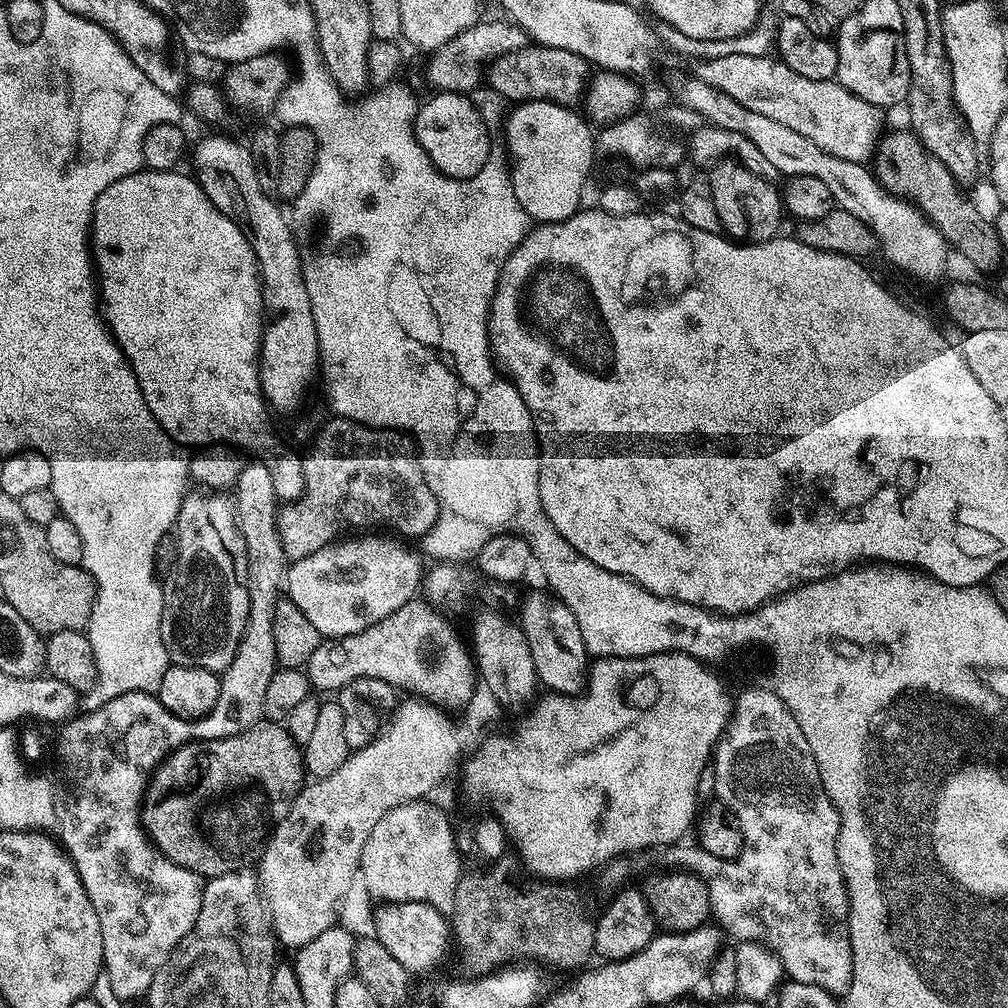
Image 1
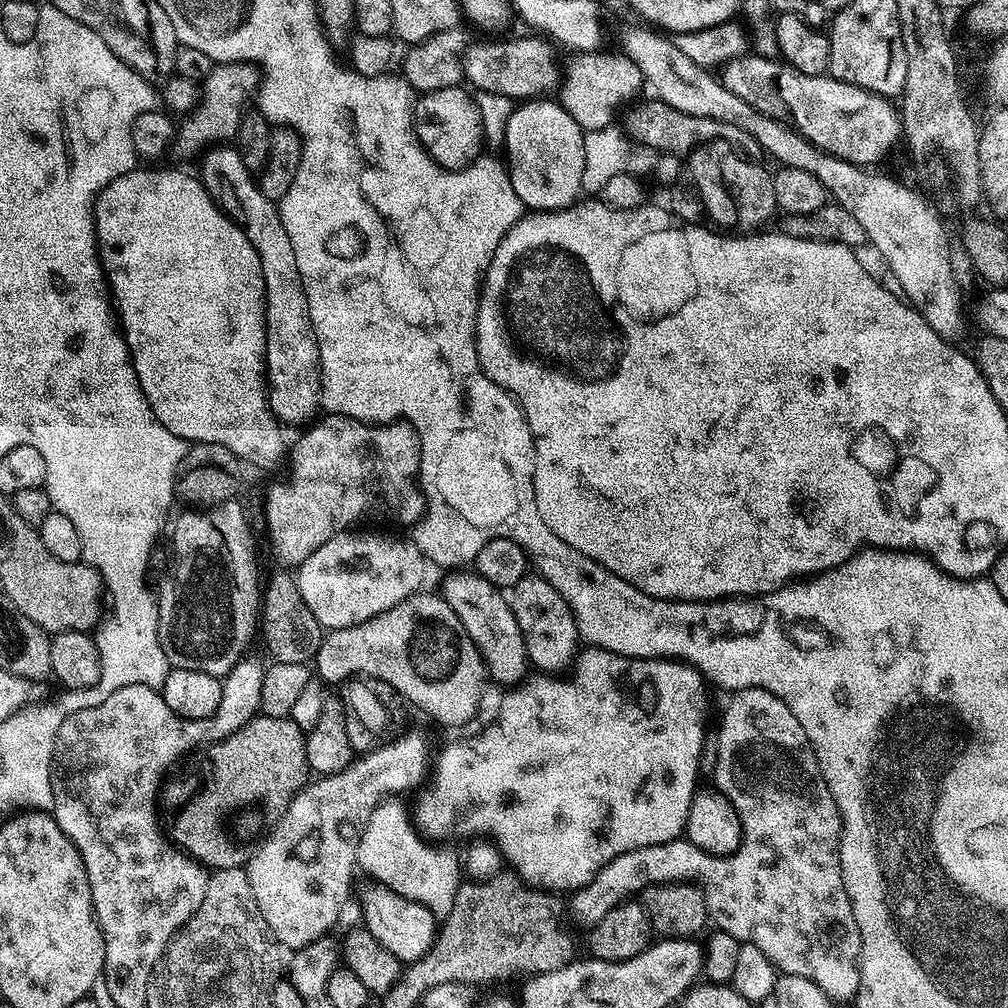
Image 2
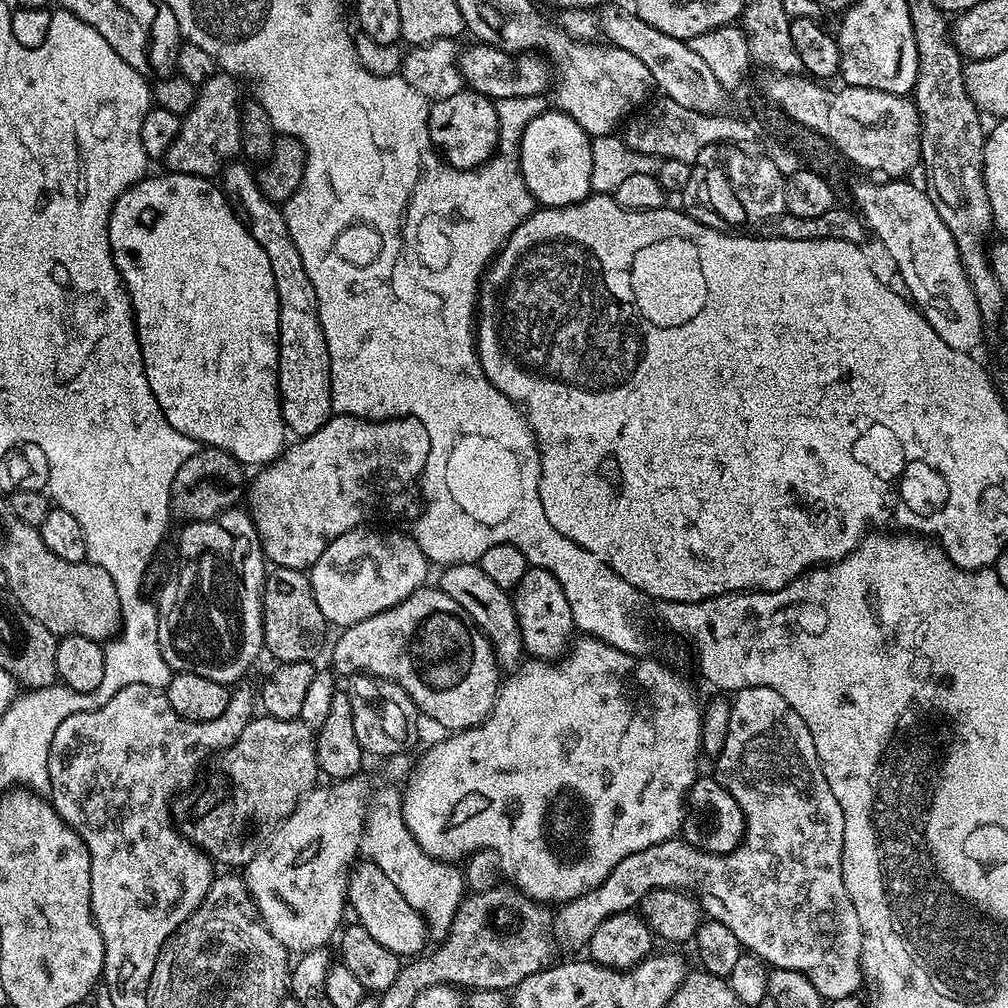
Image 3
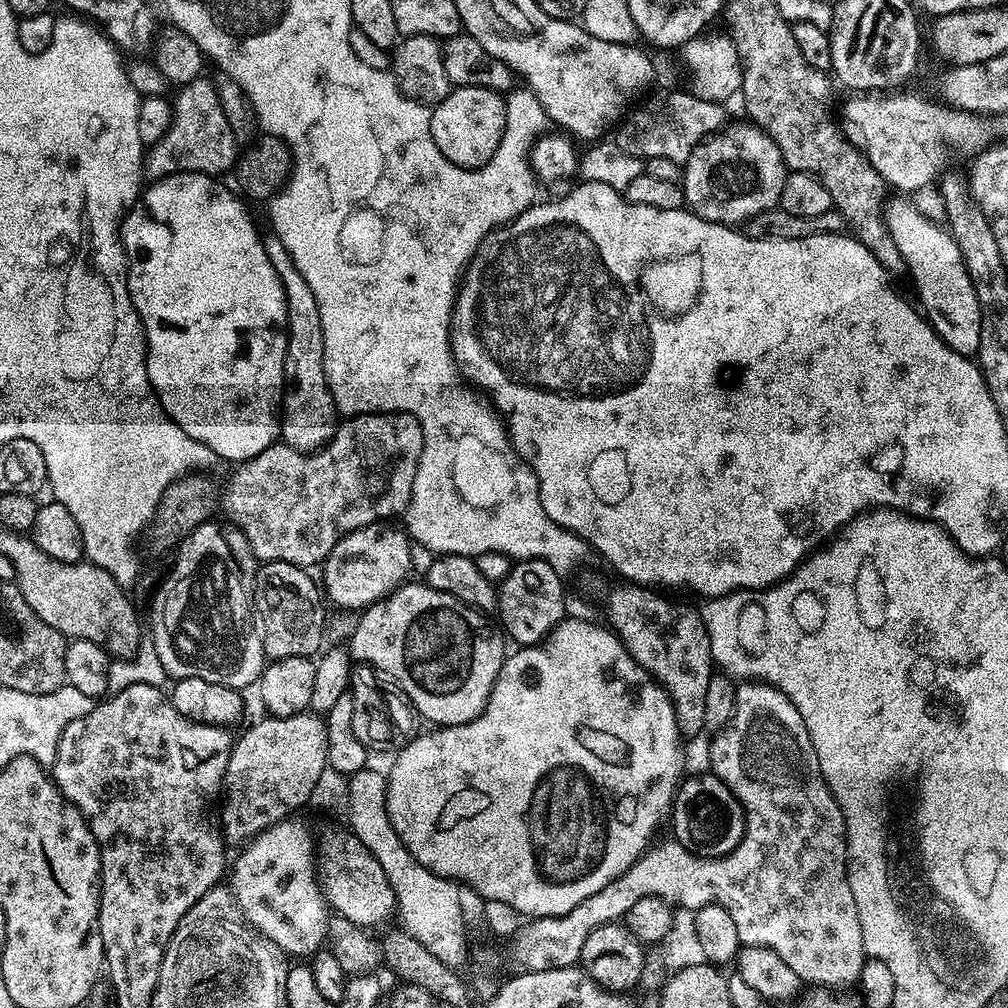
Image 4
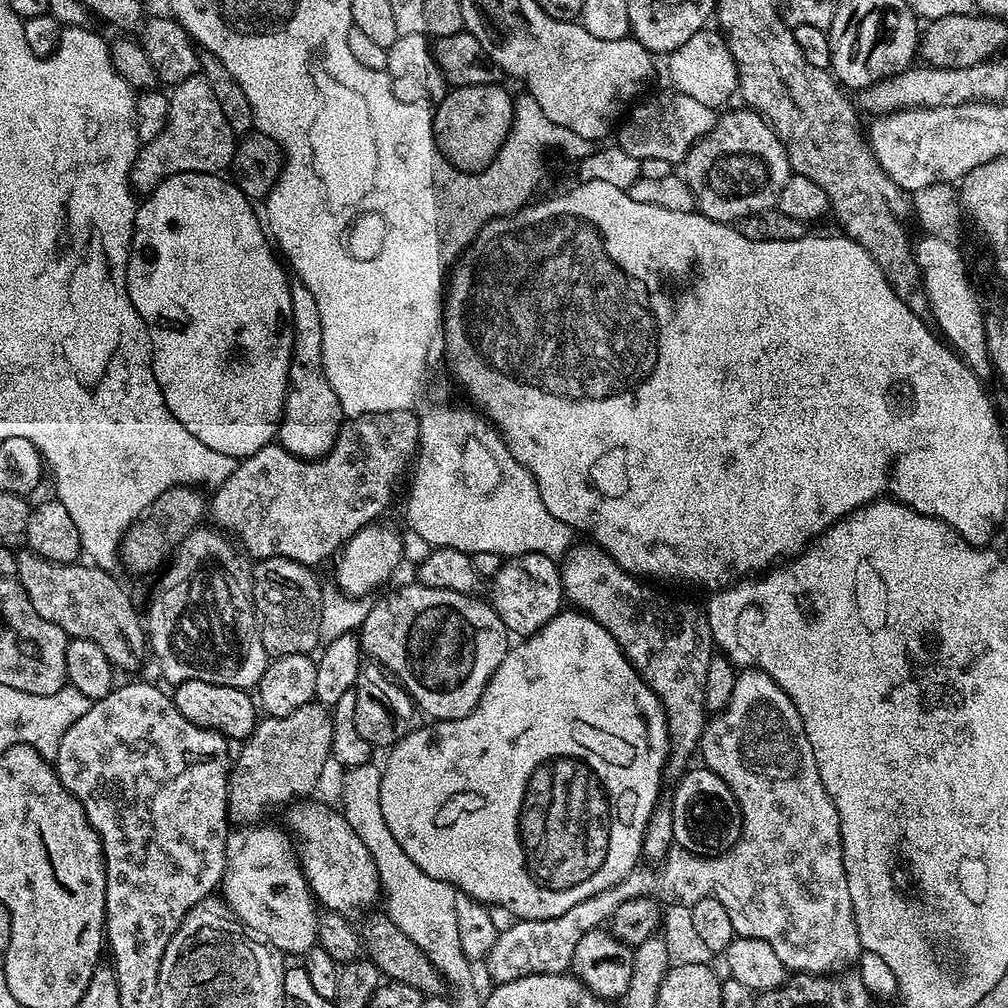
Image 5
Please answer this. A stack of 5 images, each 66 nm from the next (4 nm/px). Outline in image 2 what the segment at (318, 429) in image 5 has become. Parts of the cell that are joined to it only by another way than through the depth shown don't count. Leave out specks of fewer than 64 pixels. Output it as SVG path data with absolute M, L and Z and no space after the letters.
M232 146L209 147L199 161L198 176L221 210L250 238L250 246L254 246L260 259L268 322L264 351L268 406L281 425L307 425L317 415L316 408L318 412L321 407L321 375L320 341L310 322L304 279L298 270L298 258L294 258L294 246L290 246L290 234L286 234L286 226L282 226L279 207L260 189L243 155L235 147L228 147Z

